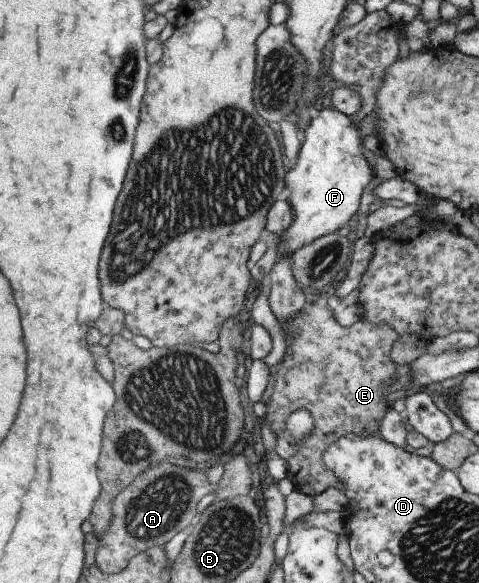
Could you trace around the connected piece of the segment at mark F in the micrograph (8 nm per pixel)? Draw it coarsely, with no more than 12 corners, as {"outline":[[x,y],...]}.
{"outline":[[311,118],[287,199],[279,256],[351,230],[376,183],[361,130]]}

